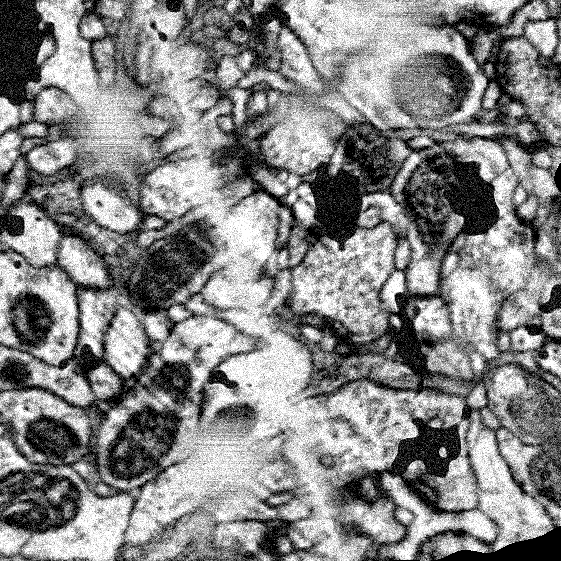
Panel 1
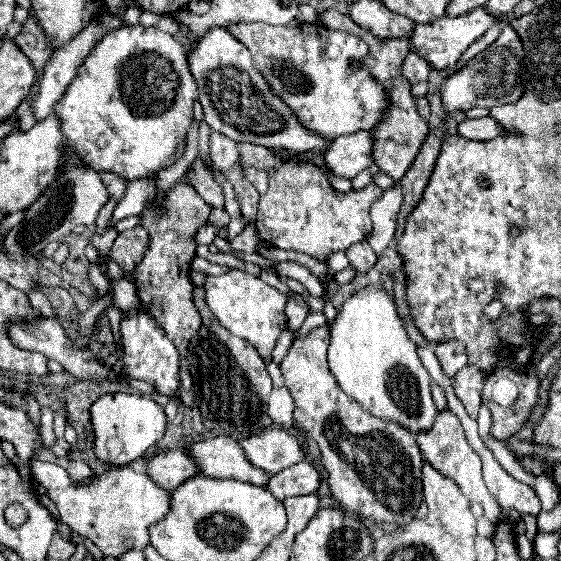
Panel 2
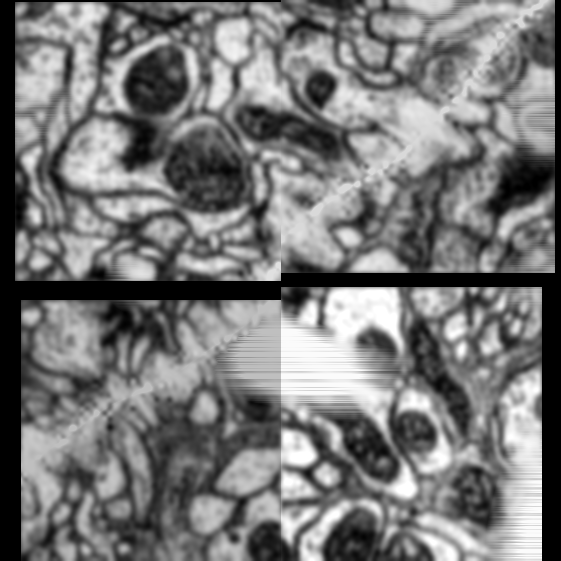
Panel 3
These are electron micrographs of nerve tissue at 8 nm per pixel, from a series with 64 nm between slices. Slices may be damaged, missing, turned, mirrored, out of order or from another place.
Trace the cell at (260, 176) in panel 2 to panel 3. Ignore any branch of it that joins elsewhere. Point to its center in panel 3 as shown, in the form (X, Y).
(261, 182)

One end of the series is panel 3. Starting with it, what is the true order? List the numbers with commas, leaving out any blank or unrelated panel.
3, 1, 2

